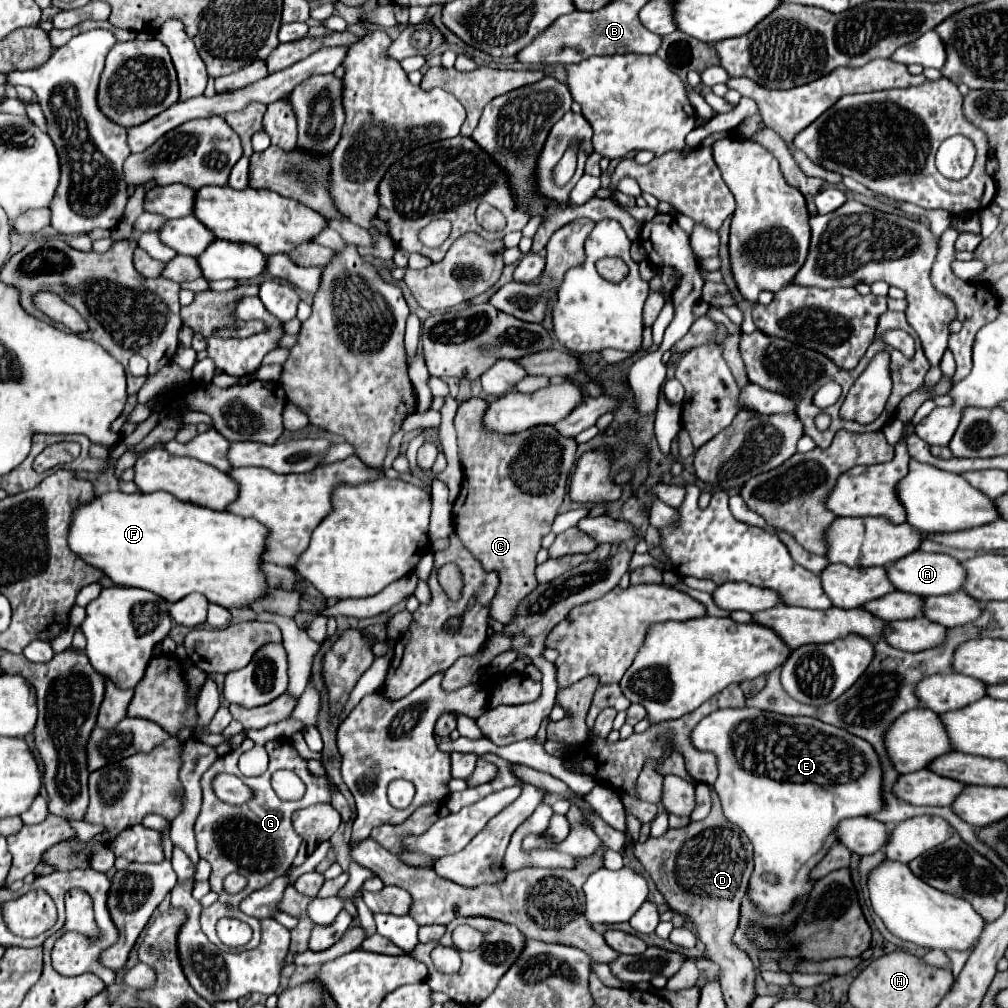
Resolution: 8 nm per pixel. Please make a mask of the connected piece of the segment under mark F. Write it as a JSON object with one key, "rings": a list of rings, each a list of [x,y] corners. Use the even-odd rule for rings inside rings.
{"rings":[[[113,491],[113,493],[105,493],[105,495],[99,495],[95,497],[95,501],[87,503],[87,505],[81,505],[77,511],[75,511],[75,517],[73,517],[73,525],[71,525],[71,533],[69,533],[69,547],[81,557],[85,559],[89,565],[105,571],[107,577],[111,577],[117,585],[125,585],[125,587],[139,587],[139,589],[147,589],[155,595],[159,595],[161,599],[165,599],[167,603],[175,603],[183,597],[187,597],[189,593],[201,593],[205,595],[211,603],[215,605],[221,605],[225,609],[251,609],[251,605],[259,599],[263,599],[267,595],[267,591],[271,589],[269,581],[267,581],[267,575],[265,571],[261,569],[261,563],[263,563],[263,555],[267,553],[267,541],[269,541],[269,529],[265,529],[259,521],[255,519],[245,519],[245,517],[239,517],[239,515],[233,515],[229,511],[215,511],[215,509],[209,509],[209,507],[203,507],[203,505],[197,505],[197,503],[187,503],[187,501],[181,501],[177,497],[173,497],[171,493],[165,493],[165,491],[155,491],[155,493],[133,493],[133,495],[127,495],[123,491]]]}

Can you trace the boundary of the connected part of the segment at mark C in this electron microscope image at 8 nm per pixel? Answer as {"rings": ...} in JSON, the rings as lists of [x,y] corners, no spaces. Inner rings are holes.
{"rings":[[[473,397],[455,415],[463,487],[453,505],[453,527],[463,545],[487,571],[499,571],[501,583],[491,601],[491,617],[509,625],[519,603],[539,585],[535,579],[535,557],[567,493],[577,441],[559,435],[551,425],[537,425],[513,435],[487,431],[483,429],[487,405],[485,399]]]}

